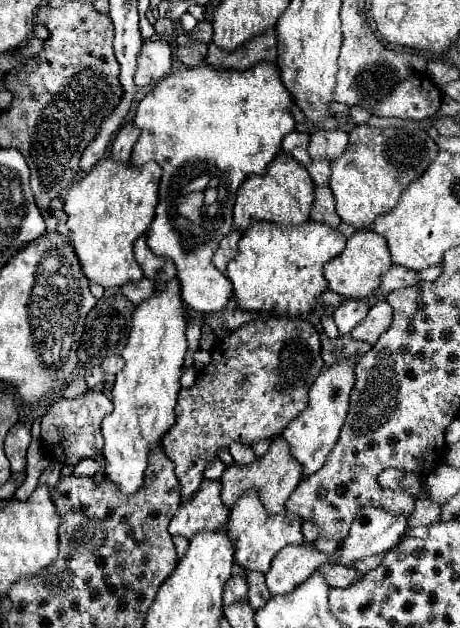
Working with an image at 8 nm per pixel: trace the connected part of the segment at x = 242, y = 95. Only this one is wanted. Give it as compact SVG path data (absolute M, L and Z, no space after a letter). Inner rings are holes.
M200 62L192 68L182 68L178 72L162 78L150 94L138 104L134 122L142 130L134 152L132 164L142 166L143 163L158 162L164 170L160 180L160 200L156 208L156 218L148 228L148 244L152 252L172 258L176 264L176 274L180 280L182 300L188 308L200 314L214 314L226 308L226 304L234 298L232 282L214 268L212 254L218 248L218 240L232 230L232 208L236 200L236 190L250 174L266 172L268 162L280 152L282 138L294 132L296 122L292 118L290 108L294 106L294 98L286 90L280 78L280 68L276 62L258 62L246 72L232 72L214 68L208 62ZM208 174L212 178L212 186L204 190L204 204L198 204L198 218L192 220L184 212L184 194L182 190L198 176Z

